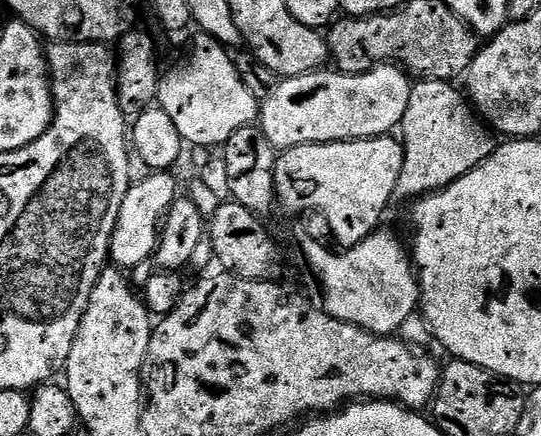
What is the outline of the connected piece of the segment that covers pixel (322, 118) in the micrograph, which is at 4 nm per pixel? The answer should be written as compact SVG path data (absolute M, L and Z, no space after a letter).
M397 65L377 67L363 75L343 75L337 69L283 78L272 97L261 100L260 126L279 152L309 143L342 143L345 139L375 139L390 135L408 107L412 79Z

